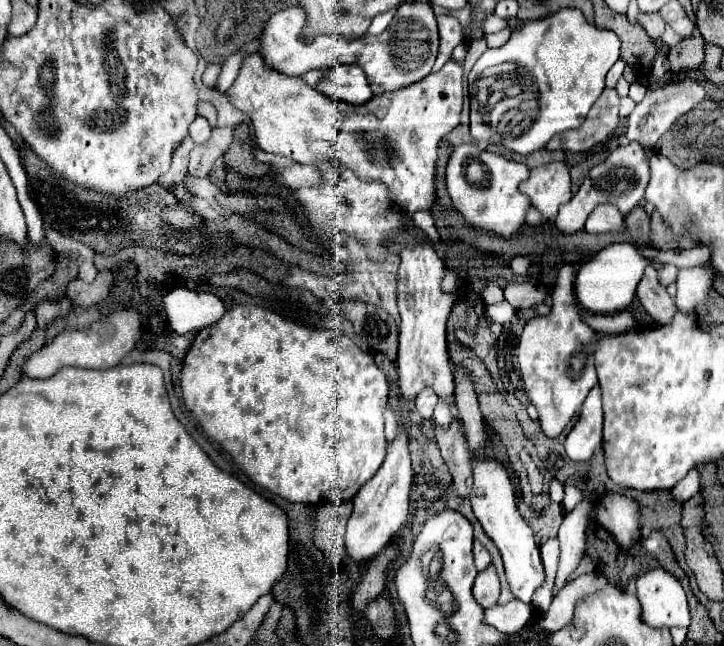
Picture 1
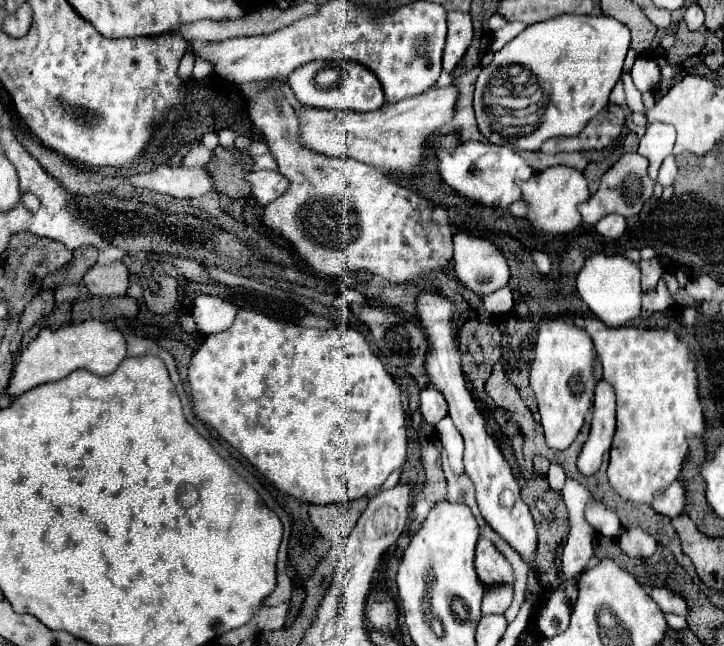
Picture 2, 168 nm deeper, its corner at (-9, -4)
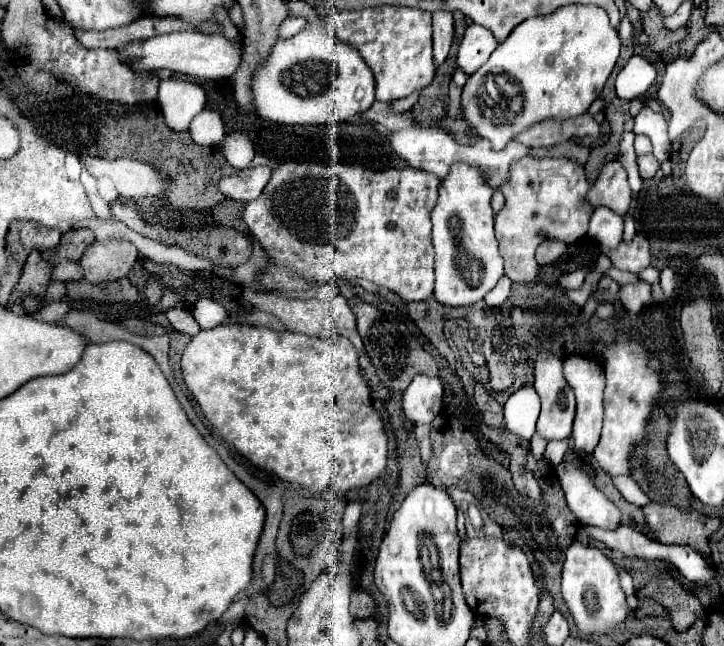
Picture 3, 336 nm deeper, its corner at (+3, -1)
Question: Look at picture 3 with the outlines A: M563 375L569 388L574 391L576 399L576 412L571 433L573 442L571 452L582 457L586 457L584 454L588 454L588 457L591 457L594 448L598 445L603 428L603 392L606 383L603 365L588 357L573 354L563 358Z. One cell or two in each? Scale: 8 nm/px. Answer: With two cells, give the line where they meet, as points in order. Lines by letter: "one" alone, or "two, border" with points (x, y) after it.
A: one

